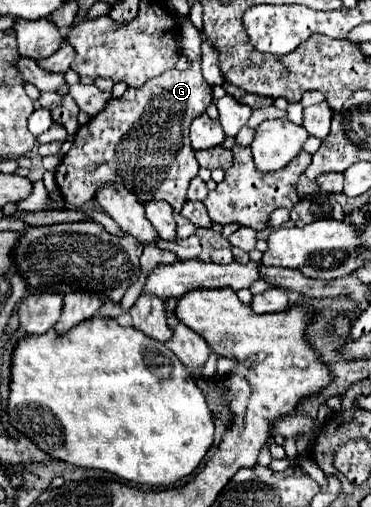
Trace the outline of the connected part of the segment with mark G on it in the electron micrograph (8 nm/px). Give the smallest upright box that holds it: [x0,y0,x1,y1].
[55,61,211,219]

